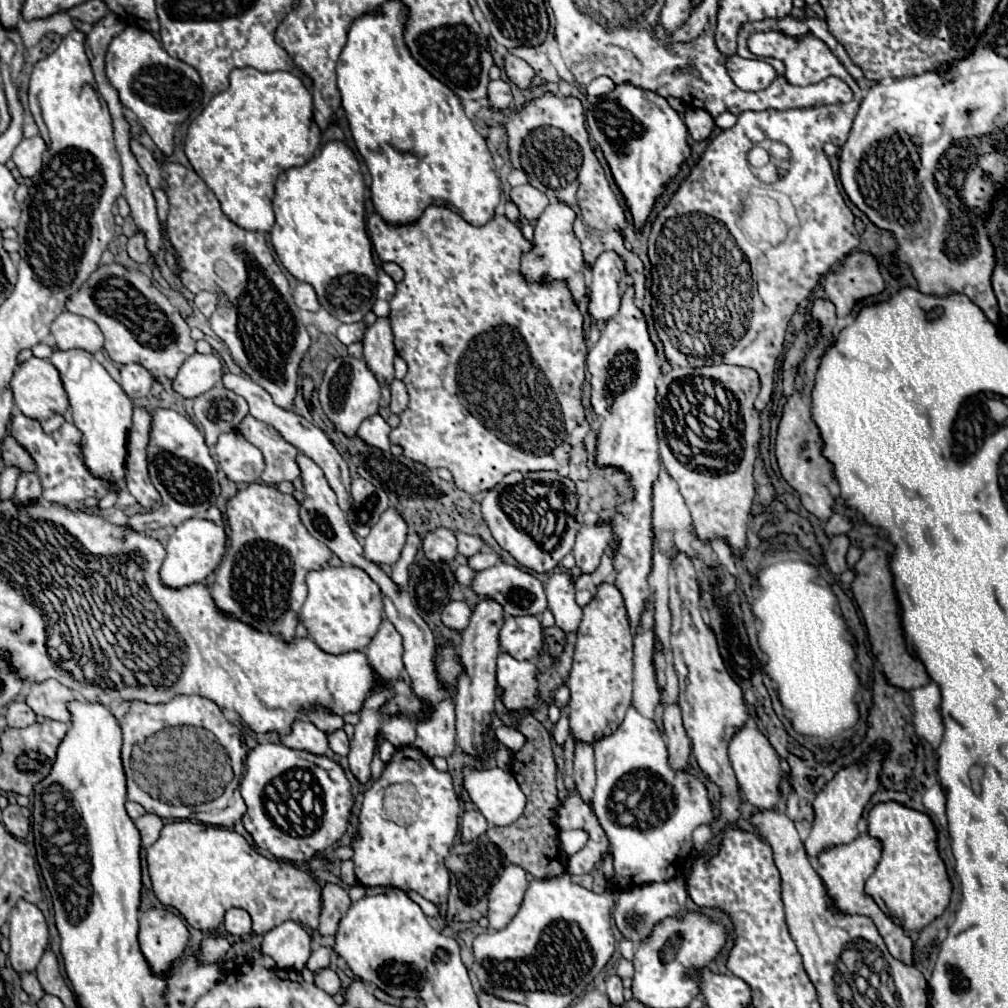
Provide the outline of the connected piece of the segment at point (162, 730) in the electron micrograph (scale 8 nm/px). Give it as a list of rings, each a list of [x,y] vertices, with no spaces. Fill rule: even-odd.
[[[175,696],[167,704],[131,702],[119,726],[123,732],[121,760],[127,776],[127,798],[131,802],[141,804],[147,812],[161,818],[187,818],[213,826],[233,828],[243,818],[247,808],[239,794],[239,782],[245,770],[247,748],[241,730],[225,720],[217,704],[201,696]]]

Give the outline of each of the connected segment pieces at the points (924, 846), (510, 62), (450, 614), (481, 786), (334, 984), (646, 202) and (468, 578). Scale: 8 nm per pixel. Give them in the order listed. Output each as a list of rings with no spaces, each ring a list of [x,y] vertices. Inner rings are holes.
[[[879,802],[869,812],[869,834],[879,838],[883,842],[883,856],[875,868],[875,872],[869,876],[865,884],[865,892],[883,908],[889,910],[889,916],[905,930],[915,932],[931,924],[937,916],[943,914],[943,910],[949,904],[951,898],[951,882],[945,870],[945,864],[937,850],[937,830],[931,822],[931,818],[923,812],[917,812],[905,804],[899,802]]]
[[[505,54],[505,72],[507,72],[509,80],[521,90],[529,88],[531,78],[535,74],[533,68],[525,60],[521,60],[521,58],[513,56],[513,54]]]
[[[457,600],[445,604],[445,608],[441,612],[443,624],[453,630],[463,630],[469,624],[469,616],[471,616],[469,606],[465,602],[457,602]]]
[[[465,768],[465,788],[473,804],[493,826],[509,826],[525,810],[525,794],[517,780],[501,768]]]
[[[325,968],[321,972],[315,974],[315,984],[325,990],[329,996],[335,996],[337,992],[341,992],[341,980],[339,976],[331,970],[331,968]]]
[[[621,84],[609,96],[591,104],[587,110],[587,124],[589,136],[601,146],[613,180],[633,216],[633,228],[641,232],[657,198],[679,174],[681,164],[691,156],[687,142],[689,132],[665,98],[631,84]]]
[[[459,566],[457,570],[455,570],[455,578],[461,582],[461,584],[465,584],[465,586],[469,586],[471,582],[473,582],[473,576],[475,576],[477,572],[473,570],[473,568],[469,568],[469,566]]]

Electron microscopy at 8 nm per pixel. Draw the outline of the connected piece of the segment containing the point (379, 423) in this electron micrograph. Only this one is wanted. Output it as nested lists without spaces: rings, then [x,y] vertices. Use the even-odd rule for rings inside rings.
[[[373,414],[373,416],[369,416],[369,418],[365,418],[365,420],[361,422],[361,428],[357,430],[357,436],[359,436],[363,442],[375,446],[375,448],[389,450],[389,446],[391,446],[391,442],[389,442],[389,432],[391,432],[391,428],[389,428],[389,424],[381,418],[381,414]]]

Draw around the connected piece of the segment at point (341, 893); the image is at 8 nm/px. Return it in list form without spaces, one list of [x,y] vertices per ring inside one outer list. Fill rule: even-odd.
[[[325,884],[321,894],[323,894],[323,910],[321,910],[319,934],[321,936],[333,936],[337,932],[341,916],[351,906],[351,900],[349,900],[347,892],[335,884]]]

